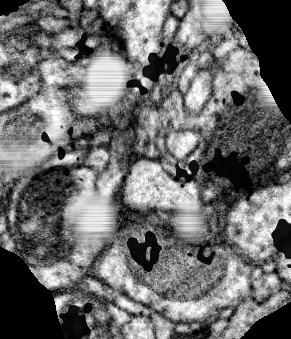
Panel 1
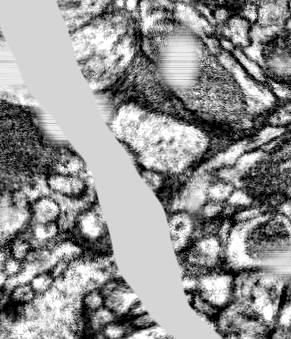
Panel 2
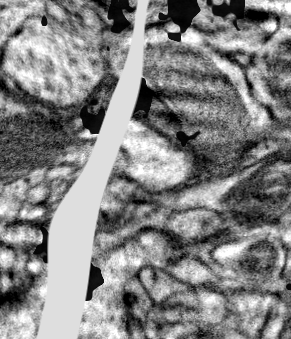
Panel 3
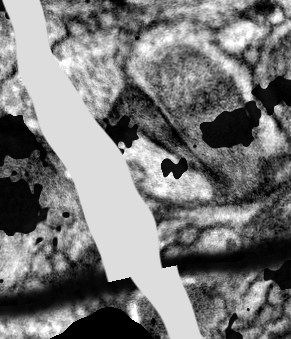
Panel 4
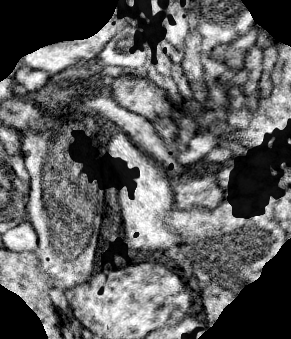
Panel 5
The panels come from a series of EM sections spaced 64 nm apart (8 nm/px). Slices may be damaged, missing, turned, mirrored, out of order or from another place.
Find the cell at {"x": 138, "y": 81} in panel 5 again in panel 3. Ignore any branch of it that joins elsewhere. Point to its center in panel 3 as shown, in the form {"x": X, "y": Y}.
{"x": 190, "y": 224}

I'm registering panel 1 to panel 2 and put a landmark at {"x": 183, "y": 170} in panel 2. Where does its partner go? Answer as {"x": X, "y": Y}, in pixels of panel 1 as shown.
{"x": 134, "y": 165}

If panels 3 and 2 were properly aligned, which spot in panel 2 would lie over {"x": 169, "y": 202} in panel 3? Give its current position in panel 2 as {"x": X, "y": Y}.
{"x": 191, "y": 181}

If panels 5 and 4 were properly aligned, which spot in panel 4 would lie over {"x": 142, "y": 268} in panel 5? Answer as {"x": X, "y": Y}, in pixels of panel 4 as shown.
{"x": 102, "y": 112}

